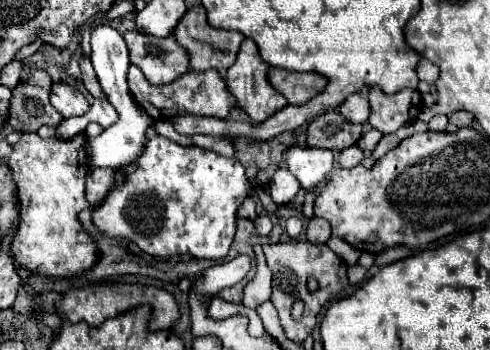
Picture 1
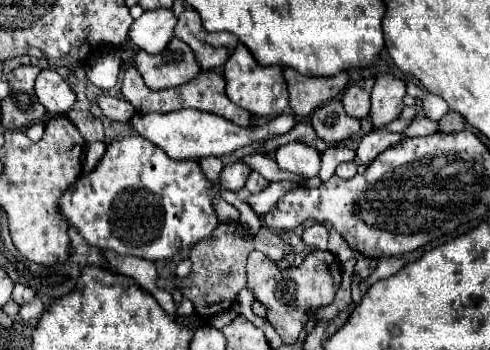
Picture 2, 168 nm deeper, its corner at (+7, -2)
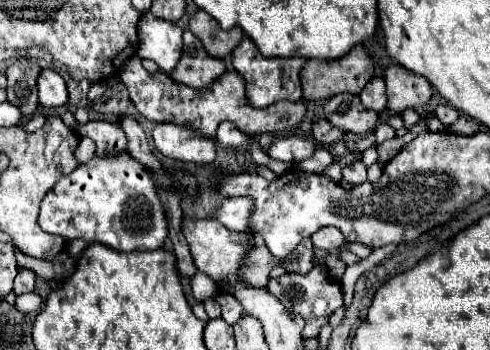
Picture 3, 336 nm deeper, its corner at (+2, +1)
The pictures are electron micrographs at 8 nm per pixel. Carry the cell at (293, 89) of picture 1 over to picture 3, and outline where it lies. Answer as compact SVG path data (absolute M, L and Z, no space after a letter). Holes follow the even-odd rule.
M356 45L344 59L322 63L322 61L306 61L300 71L300 83L304 91L304 99L328 99L338 93L354 93L358 95L368 79L374 73L374 65L370 57L364 53L362 45Z

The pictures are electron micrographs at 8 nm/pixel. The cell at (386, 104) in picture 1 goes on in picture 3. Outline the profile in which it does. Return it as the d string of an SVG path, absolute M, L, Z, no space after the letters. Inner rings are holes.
M400 65L388 67L384 71L384 81L386 81L388 111L392 113L402 113L408 107L426 103L432 95L432 87L422 75L410 73Z

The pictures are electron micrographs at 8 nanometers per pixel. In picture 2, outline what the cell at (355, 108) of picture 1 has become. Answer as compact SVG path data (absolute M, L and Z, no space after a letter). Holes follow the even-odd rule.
M359 78L353 82L345 94L343 94L343 104L349 116L353 118L367 118L369 116L369 104L371 104L371 88L373 88L375 78Z

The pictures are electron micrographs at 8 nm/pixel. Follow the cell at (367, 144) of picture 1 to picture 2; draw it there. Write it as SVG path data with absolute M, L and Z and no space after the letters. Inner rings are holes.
M331 146L327 148L323 154L321 154L321 170L319 170L319 178L323 182L327 182L333 174L335 174L335 168L341 164L341 162L347 162L347 160L353 160L355 158L355 152L349 150L349 148L343 148L343 146Z

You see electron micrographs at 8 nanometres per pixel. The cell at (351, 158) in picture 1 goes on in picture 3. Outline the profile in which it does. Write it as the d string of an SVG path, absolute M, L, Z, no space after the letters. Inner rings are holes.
M354 161L352 165L342 169L342 177L344 181L348 181L350 185L358 185L366 181L366 165L362 161Z

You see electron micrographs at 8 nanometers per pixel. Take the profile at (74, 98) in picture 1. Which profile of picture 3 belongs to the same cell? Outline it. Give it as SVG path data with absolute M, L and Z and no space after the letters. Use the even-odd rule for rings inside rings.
M42 69L38 77L38 91L42 107L64 107L68 103L66 81L60 73L52 69Z

